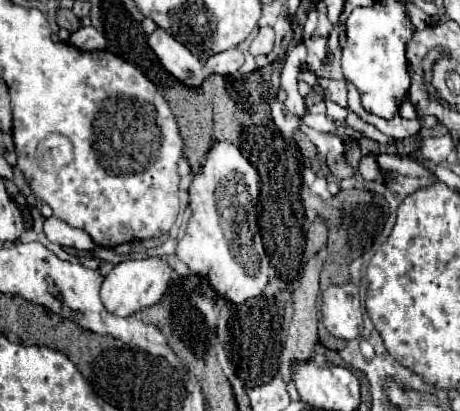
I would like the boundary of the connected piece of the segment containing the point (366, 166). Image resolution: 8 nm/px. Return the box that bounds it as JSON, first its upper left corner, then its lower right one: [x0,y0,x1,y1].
[358,155,382,179]

